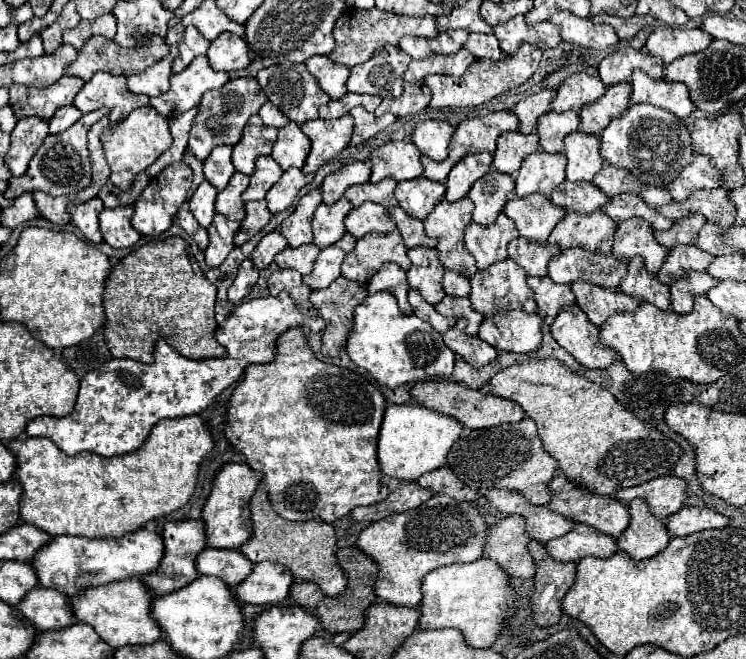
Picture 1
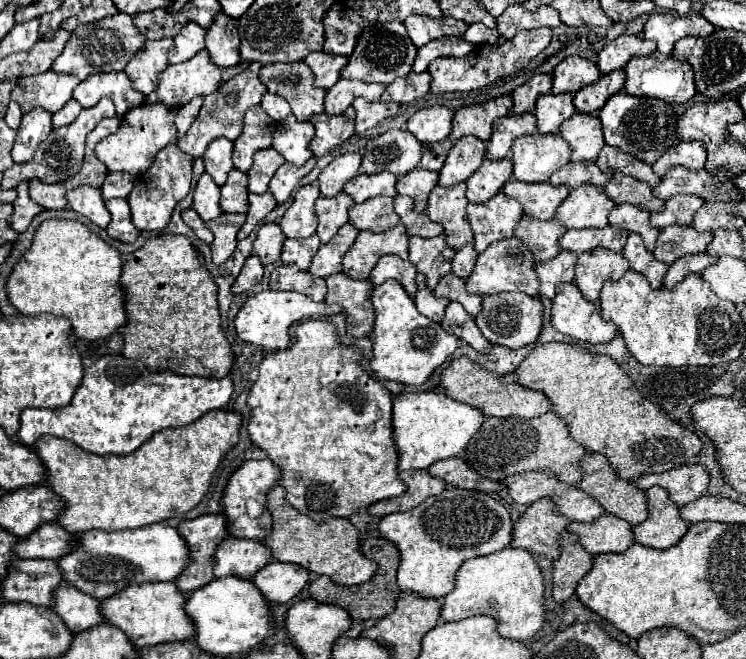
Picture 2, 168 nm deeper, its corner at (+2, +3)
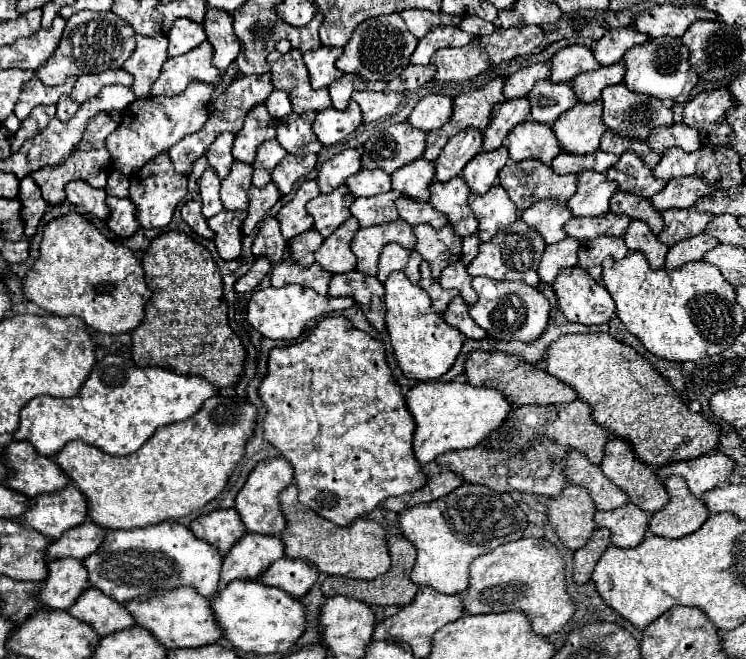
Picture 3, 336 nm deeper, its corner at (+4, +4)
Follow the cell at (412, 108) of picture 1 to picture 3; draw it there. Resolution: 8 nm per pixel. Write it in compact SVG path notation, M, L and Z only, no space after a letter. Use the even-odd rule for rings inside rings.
M409 65L399 77L395 77L393 81L387 83L387 91L413 91L423 87L425 83L429 83L435 77L435 65Z

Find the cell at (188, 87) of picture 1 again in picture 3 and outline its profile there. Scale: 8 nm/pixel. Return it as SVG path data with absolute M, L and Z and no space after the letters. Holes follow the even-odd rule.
M201 43L193 51L181 55L181 57L169 57L163 63L161 77L151 87L151 97L163 95L163 97L175 97L185 91L185 87L199 79L205 83L215 83L219 71L211 63L211 43Z

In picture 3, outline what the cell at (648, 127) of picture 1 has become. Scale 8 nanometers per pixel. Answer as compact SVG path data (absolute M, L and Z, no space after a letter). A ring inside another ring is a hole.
M623 83L605 87L601 93L601 99L603 99L603 121L617 135L647 141L647 137L651 135L651 129L661 127L661 125L667 125L667 127L673 125L673 111L663 101L659 101L655 97L631 93Z

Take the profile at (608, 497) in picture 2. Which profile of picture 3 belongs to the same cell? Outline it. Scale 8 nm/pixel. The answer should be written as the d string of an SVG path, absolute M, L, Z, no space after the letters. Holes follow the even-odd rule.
M609 439L607 445L605 445L605 457L601 461L601 471L613 481L617 483L623 491L627 491L629 495L629 501L639 505L643 511L647 513L655 513L659 509L665 507L665 503L669 501L669 495L667 495L667 489L663 487L661 479L657 477L657 473L645 465L643 461L639 461L639 457L633 453L633 447L627 445L625 439Z

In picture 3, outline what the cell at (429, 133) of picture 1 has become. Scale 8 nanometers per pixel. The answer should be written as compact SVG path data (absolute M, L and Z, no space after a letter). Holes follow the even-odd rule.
M427 95L423 97L409 115L409 123L423 131L441 129L453 113L453 99L447 95Z

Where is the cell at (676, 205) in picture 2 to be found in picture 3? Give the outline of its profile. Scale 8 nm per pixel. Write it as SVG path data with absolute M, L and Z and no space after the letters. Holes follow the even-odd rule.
M679 177L679 179L671 179L663 191L655 193L651 197L651 203L655 205L657 211L665 211L671 207L687 209L687 207L693 207L701 195L709 195L713 191L715 187L711 187L705 179Z

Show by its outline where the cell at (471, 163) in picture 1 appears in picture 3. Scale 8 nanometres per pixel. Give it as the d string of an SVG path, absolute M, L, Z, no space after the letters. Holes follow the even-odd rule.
M469 127L455 137L449 139L449 143L443 147L441 155L435 161L435 179L437 181L449 181L457 177L463 167L483 149L483 133L475 127Z

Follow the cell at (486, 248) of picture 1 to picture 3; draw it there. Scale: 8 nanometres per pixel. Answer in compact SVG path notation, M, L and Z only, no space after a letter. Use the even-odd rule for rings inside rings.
M493 185L485 195L469 195L469 207L479 221L479 239L489 241L497 231L509 227L517 217L517 207L501 185Z

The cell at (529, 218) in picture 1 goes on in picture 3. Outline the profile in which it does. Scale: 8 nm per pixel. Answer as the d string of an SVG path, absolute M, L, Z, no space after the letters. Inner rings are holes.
M523 159L519 163L509 161L499 171L499 181L517 209L527 209L547 197L567 203L577 189L577 175L555 175L549 165L537 159Z

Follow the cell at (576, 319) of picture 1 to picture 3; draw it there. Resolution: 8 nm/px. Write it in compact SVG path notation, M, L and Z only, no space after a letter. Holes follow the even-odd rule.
M567 267L553 283L559 309L569 321L583 325L601 325L615 313L615 303L601 281L591 279L581 267Z

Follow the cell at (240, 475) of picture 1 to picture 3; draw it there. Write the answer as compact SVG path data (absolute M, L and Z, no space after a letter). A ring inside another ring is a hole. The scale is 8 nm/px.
M273 457L267 461L261 461L249 475L247 483L243 485L243 489L239 491L237 499L235 499L235 509L241 515L241 521L245 523L247 531L253 533L263 533L263 535L279 535L287 521L285 515L279 507L279 493L289 487L293 483L293 469L291 463L285 457Z

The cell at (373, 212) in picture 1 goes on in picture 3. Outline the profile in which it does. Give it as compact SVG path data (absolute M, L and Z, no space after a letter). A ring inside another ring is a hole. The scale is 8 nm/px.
M387 191L373 197L357 197L351 203L351 215L359 219L361 227L395 221L399 217L395 209L397 197L399 197L399 191Z

